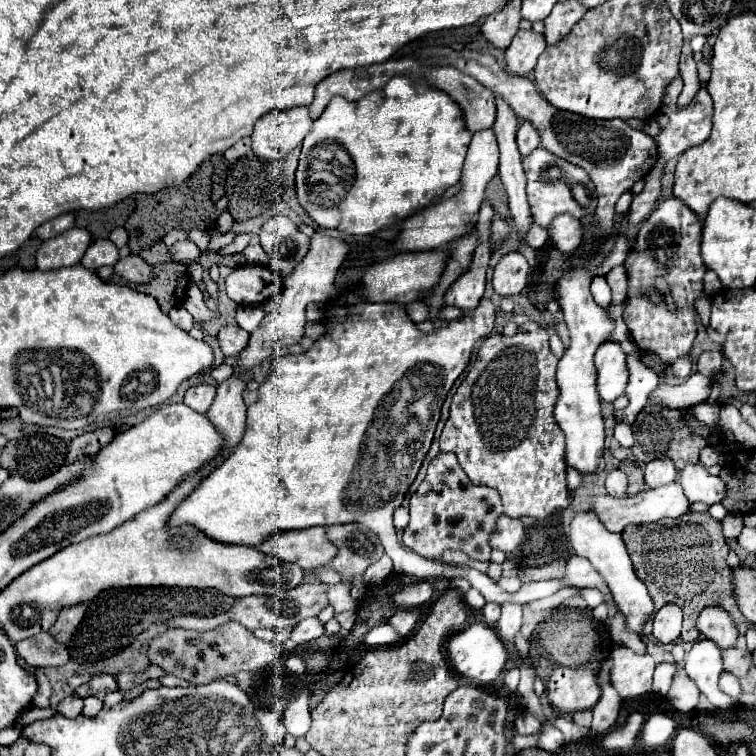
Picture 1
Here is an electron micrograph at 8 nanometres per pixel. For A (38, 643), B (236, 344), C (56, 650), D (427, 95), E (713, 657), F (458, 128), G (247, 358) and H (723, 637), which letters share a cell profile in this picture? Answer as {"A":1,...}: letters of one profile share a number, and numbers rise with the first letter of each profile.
{"A":1,"B":2,"C":1,"D":3,"E":4,"F":3,"G":5,"H":6}

